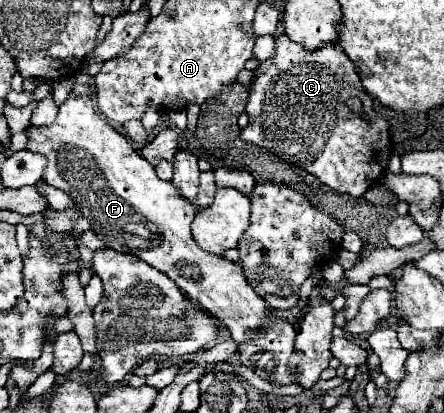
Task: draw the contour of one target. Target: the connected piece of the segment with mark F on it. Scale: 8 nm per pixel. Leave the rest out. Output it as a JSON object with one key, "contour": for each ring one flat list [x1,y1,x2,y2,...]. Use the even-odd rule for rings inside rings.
{"contour":[[69,96,59,106,59,114,53,124,29,126,25,134,27,134,29,152,37,152,47,158,43,178,71,196,71,200,77,204,81,214,91,222,91,228,99,240,103,240,109,248,117,252,139,256,149,266,167,274,191,300,199,302,209,314,213,314,223,326,227,326,231,336,237,342,241,342,239,344,241,364,249,366,261,378,273,380,277,384,295,382,295,374,287,366,289,356,293,354,293,342,297,336,293,324,283,320,271,322,265,300,257,296,255,290,245,282,241,264,229,262,223,256,209,254,203,248,199,248,189,228,197,212,197,206,191,202,185,202,185,198,177,194,177,188,171,182,157,178,155,168,131,146,131,142,107,124,107,120,99,114,91,96],[265,324,271,324,271,328,263,330,261,326]]}

